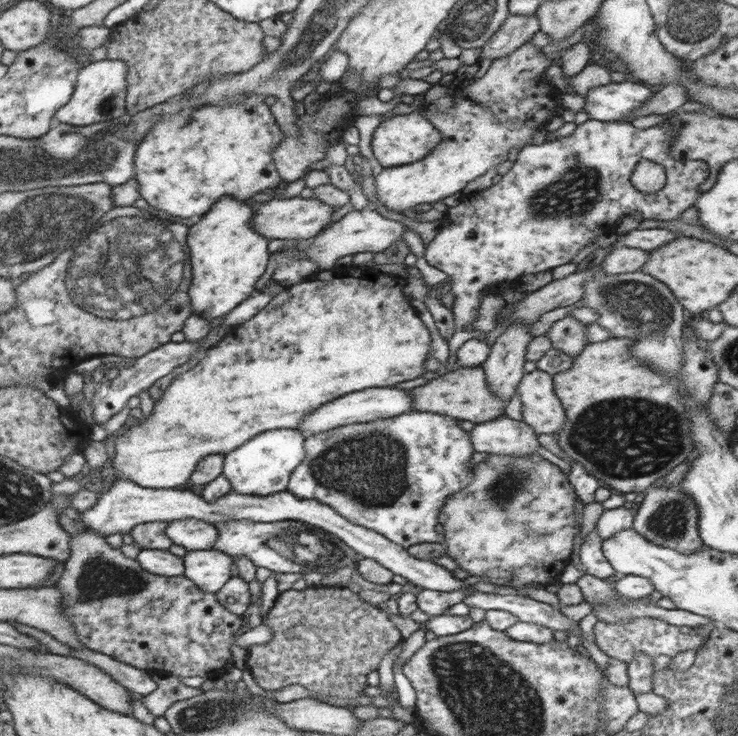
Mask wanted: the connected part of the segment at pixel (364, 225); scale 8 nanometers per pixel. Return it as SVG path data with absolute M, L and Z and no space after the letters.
M368 207L361 211L349 211L336 222L324 228L319 235L312 238L312 243L306 250L299 253L297 250L276 253L274 261L276 269L284 264L295 262L296 259L309 259L318 263L321 269L330 269L334 266L334 260L347 255L355 255L361 252L377 253L385 250L392 242L402 240L401 234L405 226L398 221L387 219L373 208Z

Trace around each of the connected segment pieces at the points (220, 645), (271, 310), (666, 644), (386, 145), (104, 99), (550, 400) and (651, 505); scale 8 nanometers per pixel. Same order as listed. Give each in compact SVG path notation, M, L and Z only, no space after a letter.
M71 506L62 510L59 515L59 524L61 527L67 529L67 533L71 537L71 556L64 561L65 570L62 577L59 579L58 587L59 591L63 593L64 600L64 614L68 616L70 622L77 631L78 639L89 647L91 650L102 652L112 656L113 658L126 662L131 666L139 667L143 670L149 668L149 672L157 672L161 676L203 676L203 678L212 678L218 675L220 672L230 666L231 661L231 647L235 646L237 642L237 632L244 626L244 617L237 613L232 613L225 606L221 606L221 602L217 600L215 593L205 593L203 590L195 584L193 580L187 578L185 575L170 577L170 576L159 576L157 573L149 572L144 566L137 560L137 558L127 558L119 548L113 548L107 544L105 536L99 534L99 532L93 532L89 528L83 526L81 522L81 513L75 507Z
M389 275L333 276L329 282L315 279L287 286L255 316L237 326L234 334L205 351L192 369L177 375L155 402L148 419L115 440L115 479L131 480L143 488L183 488L205 456L227 456L261 432L297 429L307 414L343 394L419 378L427 350L427 328Z
M637 617L627 621L617 621L616 623L595 619L592 626L592 635L594 636L594 643L608 657L626 663L636 658L637 654L646 654L651 660L655 660L659 654L665 654L665 656L672 658L684 650L695 650L696 652L708 640L708 635L698 635L693 631L690 633L681 632L678 627L657 617Z
M416 113L393 116L379 123L372 132L370 149L372 156L382 168L389 168L415 163L423 159L440 142L440 132L435 125Z
M109 58L90 62L80 72L76 91L71 100L58 112L55 120L75 127L89 126L114 119L127 113L129 65L124 60Z
M534 369L525 373L517 387L522 421L536 434L555 435L564 426L565 411L554 393L552 375Z
M679 485L665 488L647 488L641 504L635 510L633 526L631 529L641 535L646 542L677 550L681 554L691 554L701 546L700 536L697 532L697 513L693 500L679 490Z

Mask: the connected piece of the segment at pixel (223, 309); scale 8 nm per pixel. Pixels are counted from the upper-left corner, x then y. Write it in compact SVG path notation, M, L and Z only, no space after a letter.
M223 196L213 210L195 226L190 227L188 247L193 256L193 280L190 296L194 313L209 320L221 318L235 310L243 300L255 293L257 280L269 266L269 241L253 228L255 210L231 196Z

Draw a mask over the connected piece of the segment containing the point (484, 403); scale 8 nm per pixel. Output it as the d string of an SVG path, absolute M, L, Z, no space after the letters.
M481 366L453 368L452 371L413 388L413 394L411 392L409 394L413 402L413 411L434 412L457 420L467 420L473 424L505 416L503 413L505 404L490 391Z

